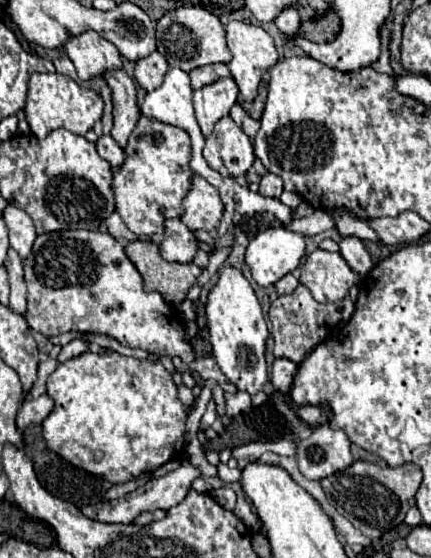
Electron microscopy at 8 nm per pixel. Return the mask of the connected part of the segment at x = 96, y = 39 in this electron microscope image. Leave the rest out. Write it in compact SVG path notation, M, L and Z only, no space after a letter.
M83 31L81 35L69 35L63 43L63 53L77 67L77 75L87 81L95 75L101 75L107 69L121 67L119 51L97 31Z

